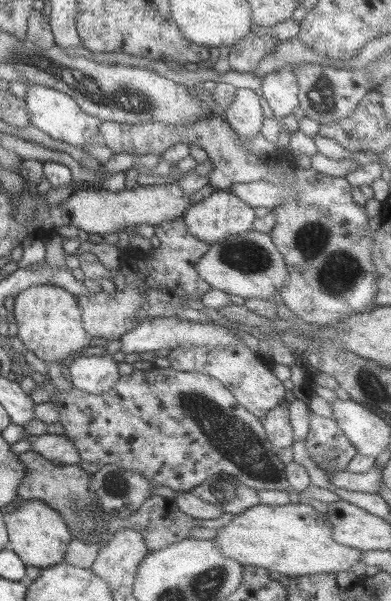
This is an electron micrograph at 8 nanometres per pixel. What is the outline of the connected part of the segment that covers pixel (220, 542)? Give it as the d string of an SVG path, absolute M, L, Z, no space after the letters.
M304 499L282 506L265 504L248 508L218 528L214 543L220 553L245 567L265 568L290 578L322 573L350 572L353 564L362 562L362 552L334 543L334 525L327 513L320 513Z

